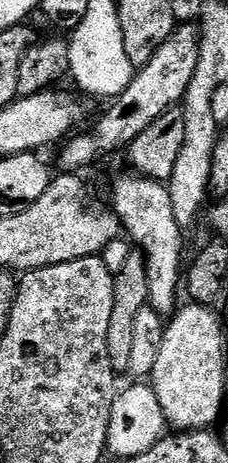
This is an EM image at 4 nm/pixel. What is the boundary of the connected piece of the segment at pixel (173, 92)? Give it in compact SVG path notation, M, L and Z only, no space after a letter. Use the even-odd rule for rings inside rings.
M176 26L175 32L169 37L169 41L165 41L165 45L161 45L161 49L157 49L153 53L149 65L138 68L132 74L131 84L108 106L112 107L100 117L99 124L92 131L85 132L84 135L75 133L66 140L65 146L62 148L62 150L64 149L63 156L59 159L60 165L63 166L60 168L67 173L83 173L86 172L86 167L93 166L102 155L111 155L114 151L121 150L122 147L123 150L130 148L131 143L137 141L137 137L141 137L141 133L145 133L145 129L149 129L149 125L153 125L153 121L157 121L157 117L161 117L161 113L165 113L170 107L178 107L182 104L185 93L189 89L189 81L193 81L193 73L197 70L198 56L198 26Z

